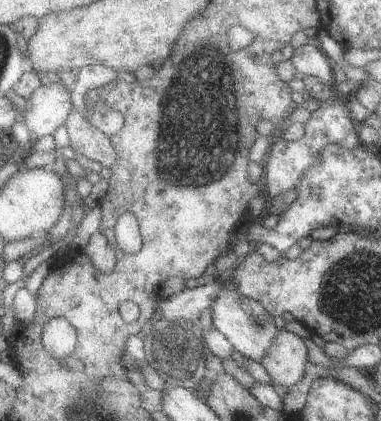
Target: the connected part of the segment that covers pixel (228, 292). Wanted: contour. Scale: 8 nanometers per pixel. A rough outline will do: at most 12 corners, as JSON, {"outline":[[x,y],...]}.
{"outline":[[224,285],[212,326],[259,361],[279,332],[256,300]]}

